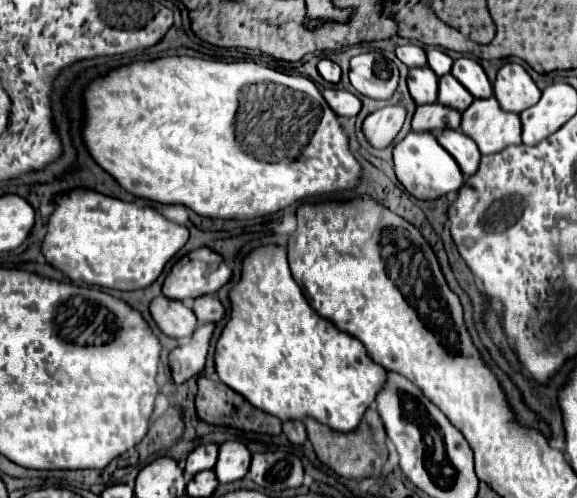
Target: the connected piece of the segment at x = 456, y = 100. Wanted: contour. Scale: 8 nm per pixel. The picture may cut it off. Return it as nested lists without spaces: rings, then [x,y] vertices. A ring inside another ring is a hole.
[[[445,74],[445,76],[439,78],[439,98],[437,98],[437,102],[463,112],[473,102],[473,96],[451,74]]]

